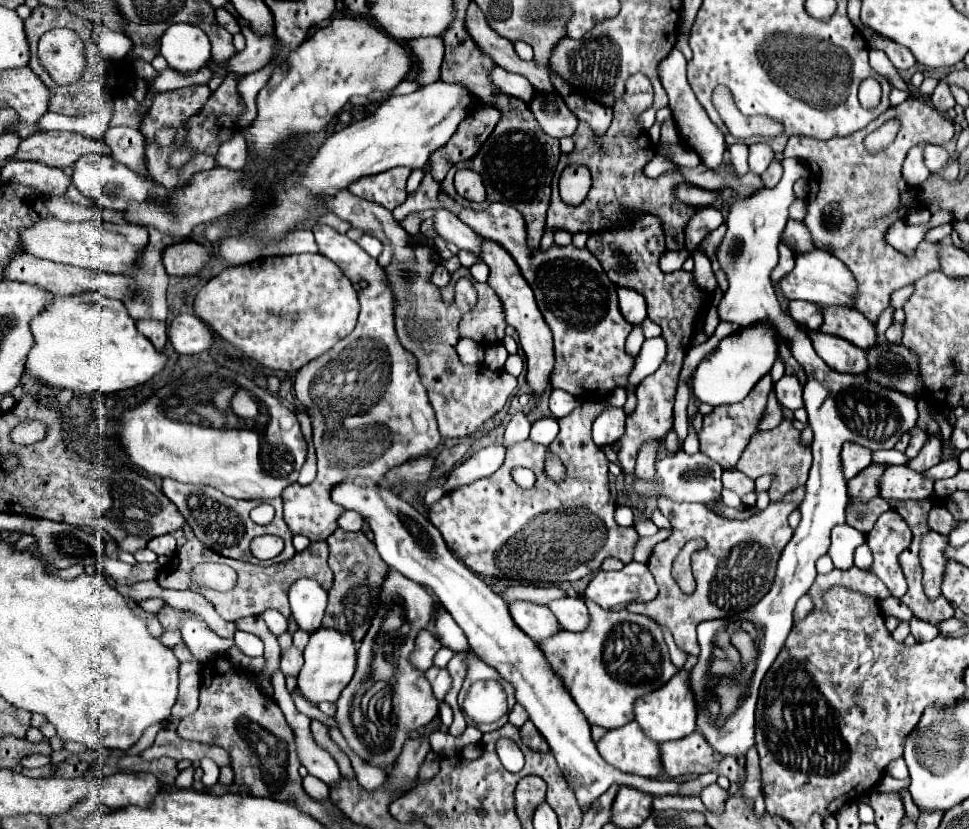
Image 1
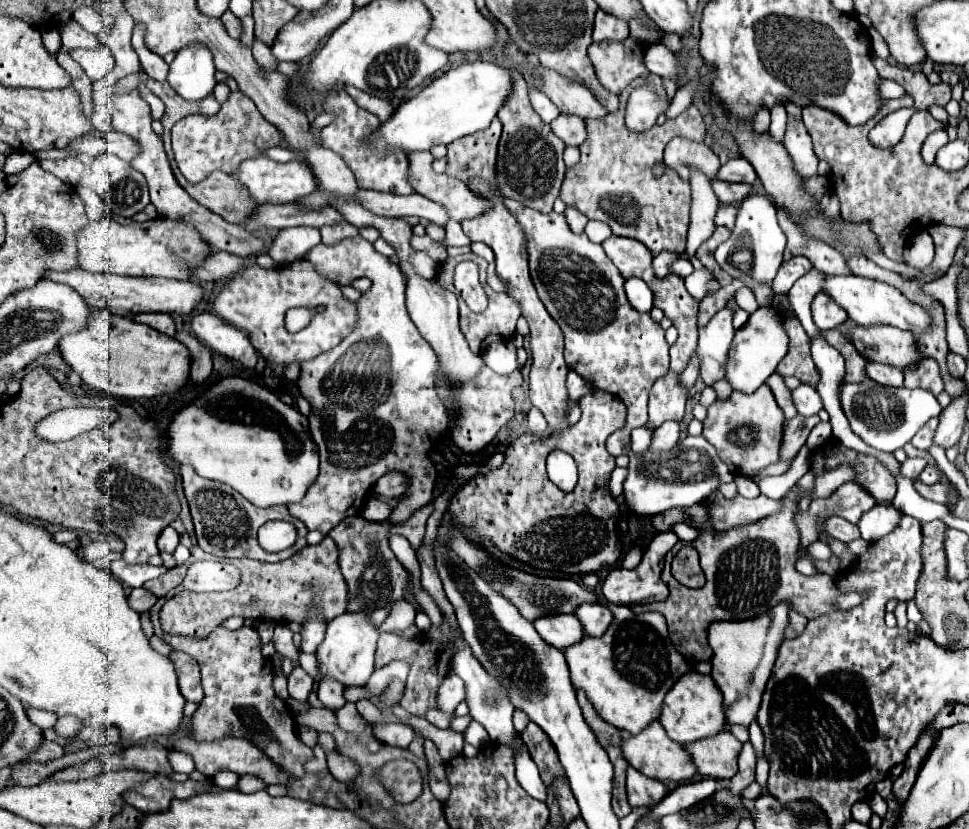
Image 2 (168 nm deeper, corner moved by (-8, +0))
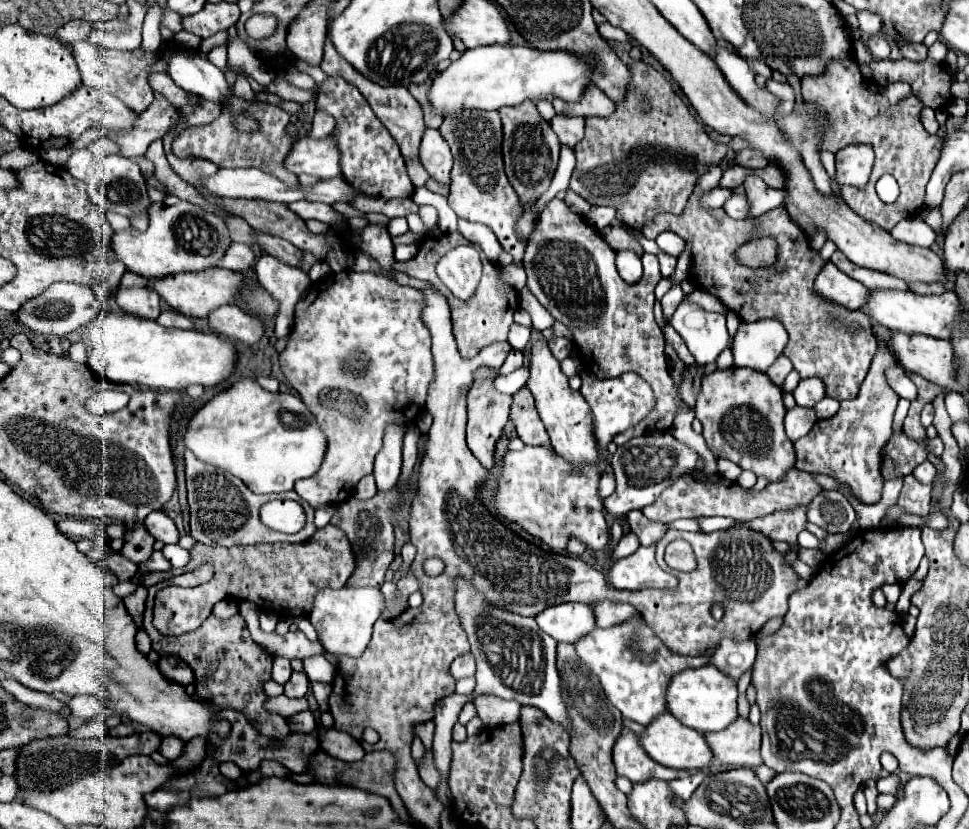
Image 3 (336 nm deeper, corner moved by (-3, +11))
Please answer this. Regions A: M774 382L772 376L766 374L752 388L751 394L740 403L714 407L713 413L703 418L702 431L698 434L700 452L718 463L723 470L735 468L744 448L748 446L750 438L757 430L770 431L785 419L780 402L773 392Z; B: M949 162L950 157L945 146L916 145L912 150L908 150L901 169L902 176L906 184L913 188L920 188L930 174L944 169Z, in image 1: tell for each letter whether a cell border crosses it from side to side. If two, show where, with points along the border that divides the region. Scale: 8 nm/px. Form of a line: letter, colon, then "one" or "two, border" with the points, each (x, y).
A: two, border (772, 391), (767, 396), (765, 409), (757, 424), (758, 429)
B: two, border (927, 144), (922, 150), (922, 159), (925, 167), (931, 173)

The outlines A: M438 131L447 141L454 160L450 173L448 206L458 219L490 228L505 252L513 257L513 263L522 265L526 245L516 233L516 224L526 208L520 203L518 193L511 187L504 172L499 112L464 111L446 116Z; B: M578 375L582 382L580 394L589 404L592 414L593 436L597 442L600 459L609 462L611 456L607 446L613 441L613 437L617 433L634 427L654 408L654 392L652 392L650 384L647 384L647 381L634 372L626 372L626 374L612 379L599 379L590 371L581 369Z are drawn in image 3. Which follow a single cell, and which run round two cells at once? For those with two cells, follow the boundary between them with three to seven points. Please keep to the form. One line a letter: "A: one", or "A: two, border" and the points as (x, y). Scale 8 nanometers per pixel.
A: one
B: one

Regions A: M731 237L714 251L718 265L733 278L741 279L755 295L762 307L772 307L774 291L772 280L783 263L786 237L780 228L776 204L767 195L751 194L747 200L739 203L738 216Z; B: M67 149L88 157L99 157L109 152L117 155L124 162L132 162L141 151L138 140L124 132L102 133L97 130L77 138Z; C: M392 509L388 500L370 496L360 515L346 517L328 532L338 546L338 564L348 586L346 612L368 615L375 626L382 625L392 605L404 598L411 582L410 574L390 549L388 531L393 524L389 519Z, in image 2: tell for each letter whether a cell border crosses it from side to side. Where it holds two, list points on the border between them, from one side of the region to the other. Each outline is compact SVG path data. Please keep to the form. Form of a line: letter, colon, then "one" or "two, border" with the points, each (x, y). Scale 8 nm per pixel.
A: one
B: one
C: two, border (359, 515), (375, 522), (389, 519)

